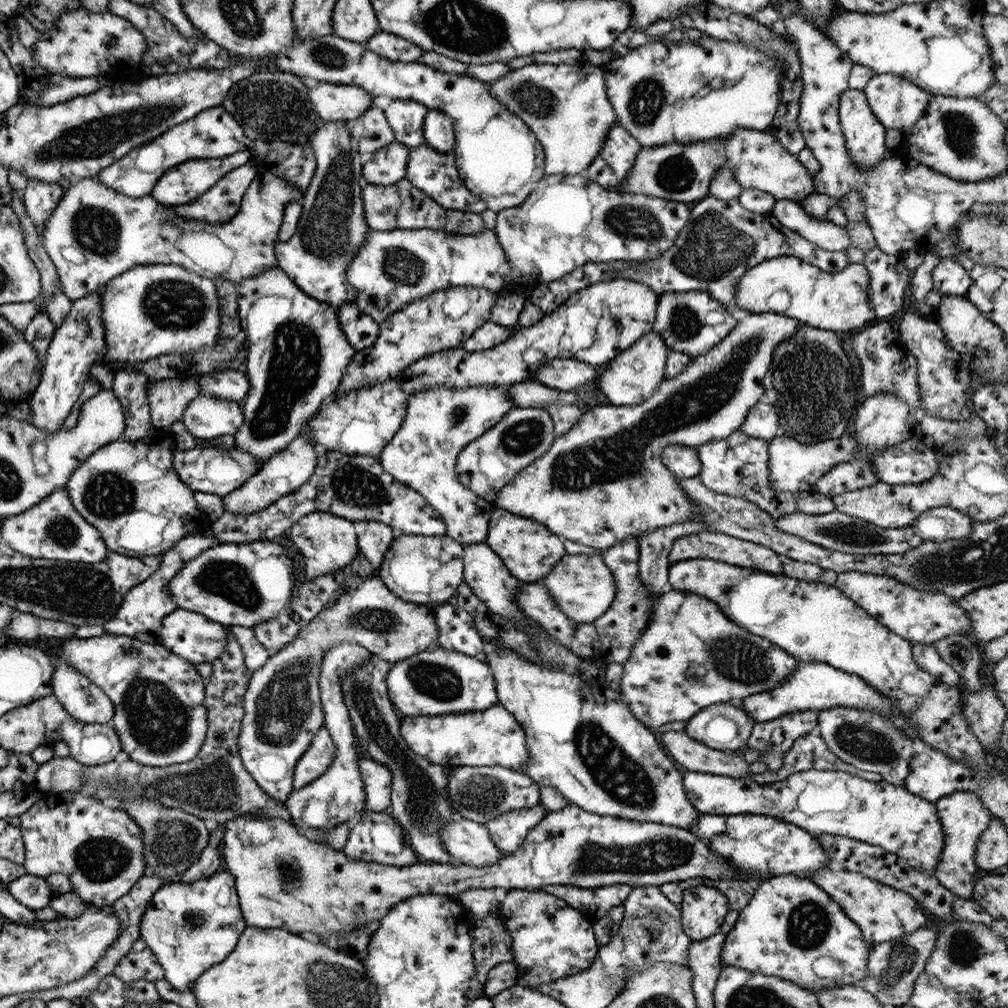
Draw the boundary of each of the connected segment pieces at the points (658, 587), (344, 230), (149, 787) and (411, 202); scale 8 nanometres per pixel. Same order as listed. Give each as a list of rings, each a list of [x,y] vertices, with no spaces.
[[[683,521],[659,527],[639,538],[638,576],[649,594],[660,595],[669,590],[667,572],[670,564],[667,554],[673,540],[685,534],[698,534],[701,531],[707,531],[704,523]]]
[[[324,121],[322,126],[315,129],[305,139],[305,144],[302,144],[312,153],[315,163],[314,174],[309,180],[307,190],[299,200],[301,214],[293,236],[286,241],[277,240],[274,248],[277,266],[299,289],[321,303],[331,303],[336,307],[345,302],[351,302],[355,297],[355,288],[346,282],[345,269],[369,230],[363,218],[360,194],[362,188],[361,166],[364,159],[360,157],[357,145],[349,136],[349,130],[345,127],[345,123],[345,121]]]
[[[231,626],[223,628],[228,641],[219,657],[210,662],[211,674],[204,685],[207,728],[197,756],[186,763],[166,767],[146,767],[129,759],[95,766],[83,765],[83,783],[79,785],[77,793],[110,805],[119,800],[147,798],[169,808],[179,808],[201,820],[215,820],[219,824],[245,815],[260,819],[279,818],[291,824],[285,803],[271,799],[259,788],[244,769],[238,755],[237,735],[244,715],[242,696],[251,672],[245,668],[241,647],[230,634]]]
[[[405,178],[397,181],[393,185],[397,188],[400,198],[399,207],[397,207],[395,215],[395,226],[397,226],[397,229],[429,229],[454,235],[474,235],[485,229],[483,221],[481,221],[481,217],[478,214],[441,208],[439,204],[419,189],[413,187]]]

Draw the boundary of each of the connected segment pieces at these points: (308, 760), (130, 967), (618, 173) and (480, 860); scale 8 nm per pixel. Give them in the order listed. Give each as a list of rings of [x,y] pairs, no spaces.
[[[325,727],[317,729],[315,735],[311,737],[306,752],[295,763],[292,787],[300,789],[312,780],[319,778],[333,761],[333,755],[335,755],[335,744],[333,744],[327,729]]]
[[[140,938],[135,940],[129,948],[129,952],[119,959],[111,974],[122,982],[132,982],[133,980],[155,982],[164,978],[163,970],[154,954]]]
[[[613,124],[607,130],[601,151],[591,160],[584,175],[604,188],[619,186],[623,180],[627,180],[631,164],[641,149],[637,139],[631,137],[619,124]]]
[[[460,817],[453,822],[445,822],[438,832],[447,853],[461,864],[484,868],[504,858],[483,823]]]

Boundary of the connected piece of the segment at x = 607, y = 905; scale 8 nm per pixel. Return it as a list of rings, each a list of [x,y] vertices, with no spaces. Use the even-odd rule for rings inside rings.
[[[627,884],[600,885],[594,889],[572,886],[549,885],[537,889],[563,900],[570,908],[577,910],[588,923],[603,917],[611,908],[621,906],[630,894],[632,886]]]

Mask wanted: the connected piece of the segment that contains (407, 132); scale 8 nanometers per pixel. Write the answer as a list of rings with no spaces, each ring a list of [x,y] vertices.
[[[392,100],[383,110],[383,115],[393,131],[394,140],[406,147],[423,145],[421,126],[427,110],[426,106],[415,100]]]

